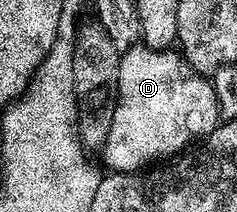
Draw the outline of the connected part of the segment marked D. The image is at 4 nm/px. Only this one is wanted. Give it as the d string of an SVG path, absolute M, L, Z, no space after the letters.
M143 42L133 44L120 57L120 64L117 66L114 103L111 105L110 111L109 132L105 136L102 151L104 151L105 169L111 170L113 173L136 174L155 165L157 161L167 161L169 158L183 153L192 144L191 140L196 142L209 136L220 120L220 111L211 79L207 75L195 72L179 51L160 51L148 48Z

